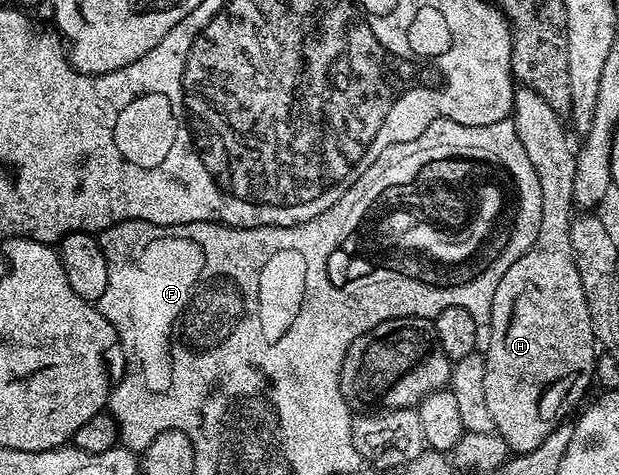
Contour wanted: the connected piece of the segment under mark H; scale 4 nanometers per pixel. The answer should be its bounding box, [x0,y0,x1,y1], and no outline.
[483,87,599,455]

